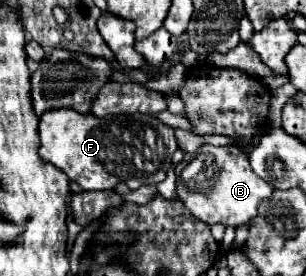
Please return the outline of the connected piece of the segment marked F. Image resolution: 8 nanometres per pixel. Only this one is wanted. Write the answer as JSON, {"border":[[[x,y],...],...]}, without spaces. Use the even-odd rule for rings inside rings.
{"border":[[[71,109],[45,111],[39,119],[39,137],[41,147],[39,155],[59,167],[71,181],[75,181],[83,191],[95,189],[113,189],[117,183],[127,183],[129,189],[139,189],[141,185],[157,185],[165,179],[165,173],[171,167],[171,155],[177,149],[173,129],[163,125],[153,115],[117,115],[117,117],[93,117],[91,113],[81,115]]]}

